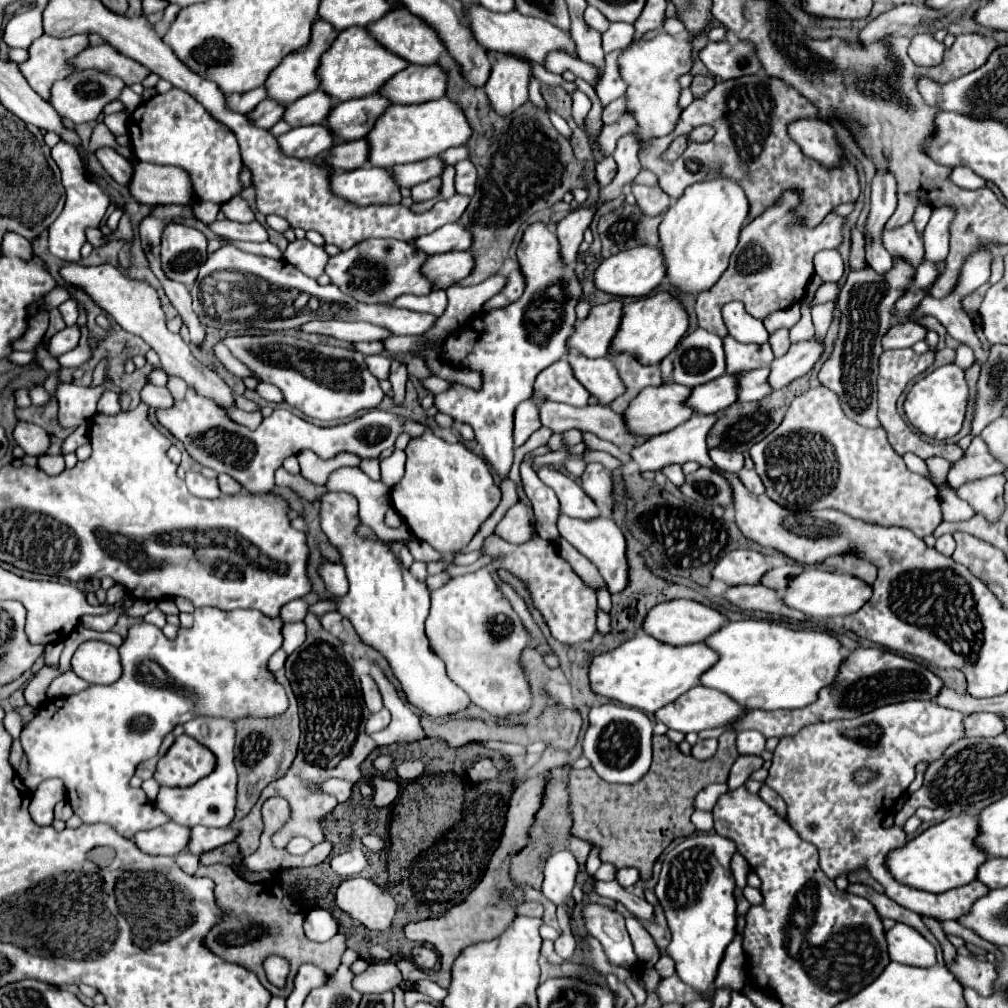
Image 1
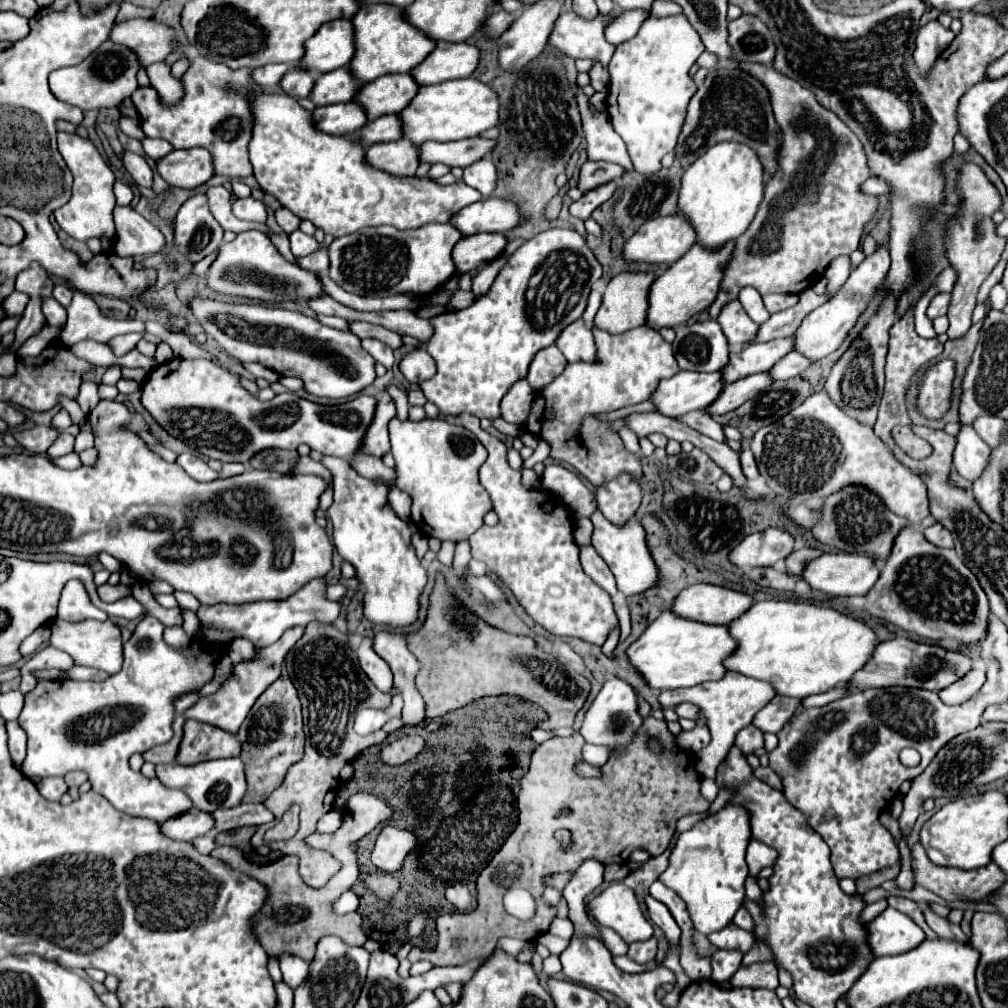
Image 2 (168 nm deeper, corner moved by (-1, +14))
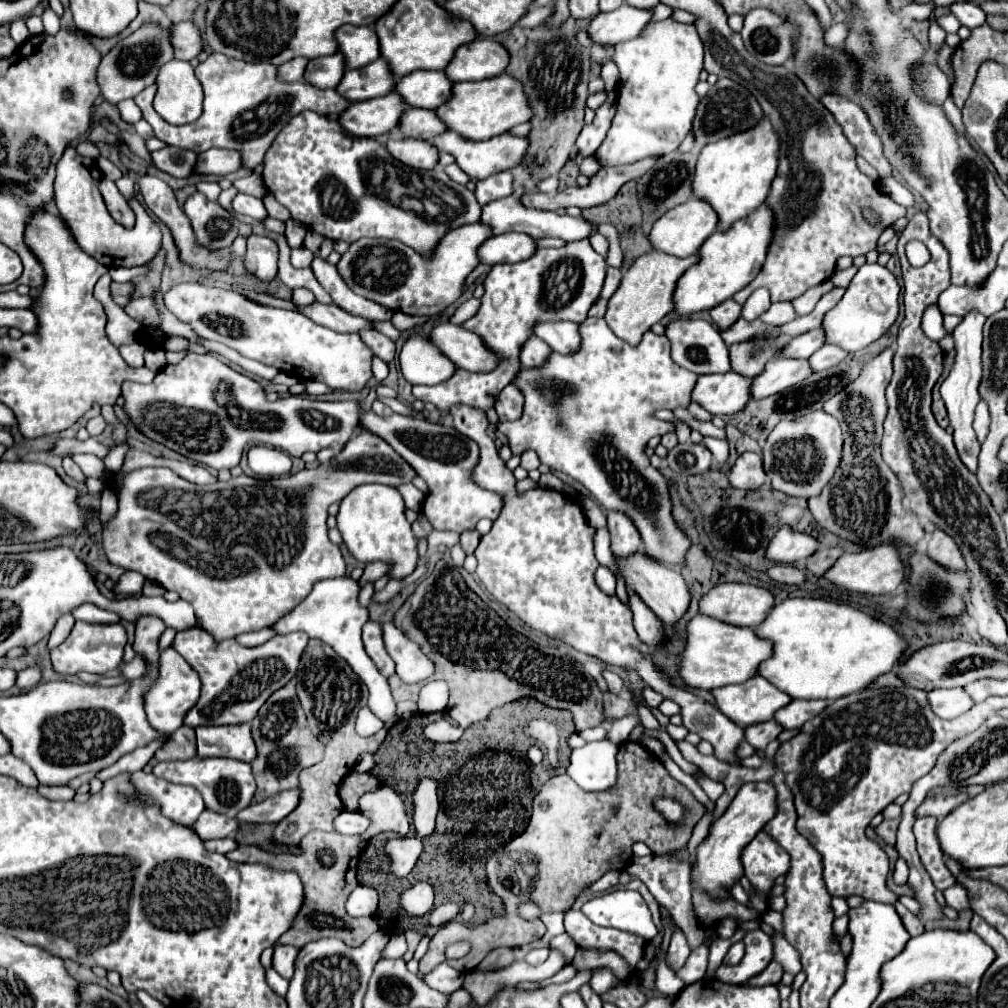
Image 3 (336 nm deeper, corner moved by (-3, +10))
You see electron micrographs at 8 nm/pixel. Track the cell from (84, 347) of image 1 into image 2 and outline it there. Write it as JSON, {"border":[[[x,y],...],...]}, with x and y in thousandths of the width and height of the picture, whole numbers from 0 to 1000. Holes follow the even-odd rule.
{"border":[[[124,331],[124,333],[114,333],[110,335],[106,341],[110,343],[110,347],[114,349],[114,353],[122,353],[128,347],[134,345],[134,341],[142,335],[142,331]]]}

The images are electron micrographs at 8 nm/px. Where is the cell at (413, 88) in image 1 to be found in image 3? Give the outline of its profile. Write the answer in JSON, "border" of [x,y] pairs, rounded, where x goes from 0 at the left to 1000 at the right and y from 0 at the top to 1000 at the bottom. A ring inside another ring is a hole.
{"border":[[[471,38],[451,52],[441,71],[449,81],[481,79],[501,71],[503,63],[505,52],[501,50],[501,46],[495,46],[495,42],[491,42],[489,38]]]}

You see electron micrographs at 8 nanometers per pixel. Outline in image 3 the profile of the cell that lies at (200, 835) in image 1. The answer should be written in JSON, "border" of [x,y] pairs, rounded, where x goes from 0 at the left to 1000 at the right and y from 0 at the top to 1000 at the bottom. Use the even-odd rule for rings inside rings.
{"border":[[[299,782],[281,784],[279,788],[267,790],[265,794],[261,794],[257,798],[245,800],[243,804],[239,804],[235,808],[235,812],[239,815],[251,815],[251,817],[279,815],[283,810],[287,810],[295,802],[297,794],[299,794]]]}

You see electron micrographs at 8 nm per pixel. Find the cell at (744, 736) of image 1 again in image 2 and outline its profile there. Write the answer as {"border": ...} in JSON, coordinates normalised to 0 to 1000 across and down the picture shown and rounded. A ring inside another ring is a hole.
{"border":[[[769,690],[757,704],[751,706],[747,712],[747,720],[757,724],[757,726],[767,726],[771,728],[779,716],[793,704],[793,694],[791,692],[781,692],[781,690]]]}

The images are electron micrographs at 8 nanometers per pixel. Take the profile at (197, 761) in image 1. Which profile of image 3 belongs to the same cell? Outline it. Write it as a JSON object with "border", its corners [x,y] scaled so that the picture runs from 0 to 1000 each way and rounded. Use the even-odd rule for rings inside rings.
{"border":[[[247,718],[197,720],[195,740],[195,750],[199,752],[223,750],[239,756],[251,756],[251,752],[255,750]]]}

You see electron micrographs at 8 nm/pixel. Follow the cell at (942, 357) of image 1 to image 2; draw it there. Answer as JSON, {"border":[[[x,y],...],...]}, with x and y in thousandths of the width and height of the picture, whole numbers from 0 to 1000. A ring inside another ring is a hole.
{"border":[[[976,317],[963,323],[963,327],[955,333],[955,335],[949,335],[949,337],[939,337],[938,339],[938,355],[943,355],[949,359],[949,365],[951,365],[951,377],[955,377],[955,371],[963,359],[963,351],[969,343],[969,337],[971,337],[971,327],[975,323]]]}

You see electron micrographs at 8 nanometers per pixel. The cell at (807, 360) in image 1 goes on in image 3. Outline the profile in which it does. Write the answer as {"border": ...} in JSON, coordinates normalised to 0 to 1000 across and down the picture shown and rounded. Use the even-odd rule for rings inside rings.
{"border":[[[856,262],[844,282],[840,284],[838,294],[832,302],[820,310],[816,317],[816,327],[822,341],[830,341],[840,349],[850,349],[872,337],[892,313],[892,282],[888,274],[872,262]]]}

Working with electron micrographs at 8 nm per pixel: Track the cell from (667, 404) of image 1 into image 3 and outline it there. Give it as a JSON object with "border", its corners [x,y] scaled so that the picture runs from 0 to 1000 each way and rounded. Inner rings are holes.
{"border":[[[727,367],[719,371],[693,373],[691,383],[688,387],[688,397],[693,399],[705,411],[731,411],[745,397],[743,381],[743,375],[729,371]]]}

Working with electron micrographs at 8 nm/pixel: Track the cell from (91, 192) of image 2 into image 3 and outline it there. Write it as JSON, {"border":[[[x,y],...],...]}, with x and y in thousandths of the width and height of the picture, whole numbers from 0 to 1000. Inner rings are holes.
{"border":[[[66,147],[57,161],[57,175],[55,175],[55,200],[59,206],[61,216],[70,226],[76,242],[92,256],[96,256],[106,266],[132,266],[148,262],[154,252],[160,248],[160,230],[158,224],[150,218],[145,205],[135,196],[128,200],[135,212],[135,221],[132,226],[122,226],[116,222],[98,190],[100,171],[92,159],[82,157],[76,153],[74,147]]]}

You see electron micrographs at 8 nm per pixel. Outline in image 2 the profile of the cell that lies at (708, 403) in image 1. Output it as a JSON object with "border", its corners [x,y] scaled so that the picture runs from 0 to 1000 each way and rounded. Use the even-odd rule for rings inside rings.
{"border":[[[787,335],[765,337],[759,341],[745,341],[739,343],[735,349],[725,349],[721,363],[717,365],[717,379],[725,381],[741,371],[753,371],[763,367],[775,353],[787,347]]]}

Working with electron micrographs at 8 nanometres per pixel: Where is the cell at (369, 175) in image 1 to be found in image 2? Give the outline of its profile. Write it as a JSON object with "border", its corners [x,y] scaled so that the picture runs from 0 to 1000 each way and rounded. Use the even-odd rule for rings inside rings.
{"border":[[[398,137],[392,141],[380,141],[380,143],[370,143],[362,151],[364,161],[372,165],[372,169],[380,169],[384,173],[392,175],[406,175],[412,173],[416,165],[416,151],[414,147]]]}

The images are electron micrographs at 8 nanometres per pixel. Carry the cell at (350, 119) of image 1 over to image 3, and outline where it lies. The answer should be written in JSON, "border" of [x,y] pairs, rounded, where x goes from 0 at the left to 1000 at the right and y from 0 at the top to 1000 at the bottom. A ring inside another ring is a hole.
{"border":[[[439,69],[410,71],[406,75],[396,77],[392,85],[392,91],[396,91],[406,105],[426,107],[426,109],[432,109],[434,105],[441,103],[445,99],[447,89],[449,89],[449,81],[443,77]]]}

